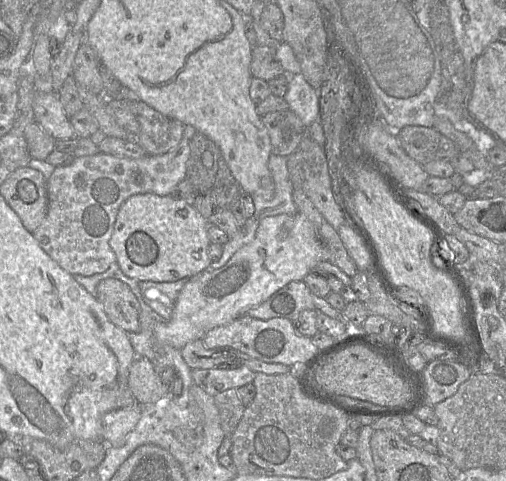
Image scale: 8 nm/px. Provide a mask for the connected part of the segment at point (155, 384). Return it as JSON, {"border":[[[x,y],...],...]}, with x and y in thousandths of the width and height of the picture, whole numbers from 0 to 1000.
{"border":[[[275,740],[255,765],[253,807],[277,842],[310,838],[332,817],[300,753]]]}

